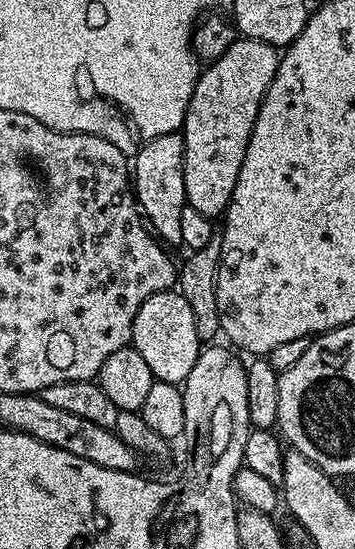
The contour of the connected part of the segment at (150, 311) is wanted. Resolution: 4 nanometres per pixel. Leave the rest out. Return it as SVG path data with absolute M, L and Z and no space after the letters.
M165 289L144 299L132 323L130 345L136 351L140 351L155 381L172 383L177 386L186 382L192 367L196 367L199 353L204 348L204 343L198 338L196 319L192 316L192 306L188 303L188 299L184 299L182 293L174 289Z

